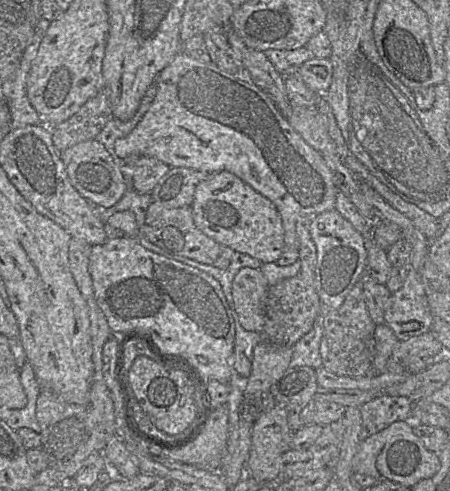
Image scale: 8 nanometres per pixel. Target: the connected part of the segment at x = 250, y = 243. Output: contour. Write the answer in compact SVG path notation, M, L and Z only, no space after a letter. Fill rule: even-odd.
M222 170L209 175L207 179L197 185L191 207L196 227L220 245L247 254L258 259L261 263L276 262L281 256L285 242L279 212L269 199L258 193L235 174Z

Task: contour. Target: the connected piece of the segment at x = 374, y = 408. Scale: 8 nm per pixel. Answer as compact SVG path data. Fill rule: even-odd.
M379 395L360 406L360 440L366 440L396 421L407 421L412 414L413 403L404 396Z

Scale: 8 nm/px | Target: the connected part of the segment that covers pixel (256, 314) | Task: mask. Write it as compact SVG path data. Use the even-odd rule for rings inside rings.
M243 267L232 282L232 297L241 326L262 333L269 285L260 269Z

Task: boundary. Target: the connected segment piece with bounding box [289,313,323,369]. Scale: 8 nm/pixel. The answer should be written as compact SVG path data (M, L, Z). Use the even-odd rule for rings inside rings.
M322 313L313 328L292 346L290 367L309 366L317 369L323 366L320 355L320 342L323 335Z

